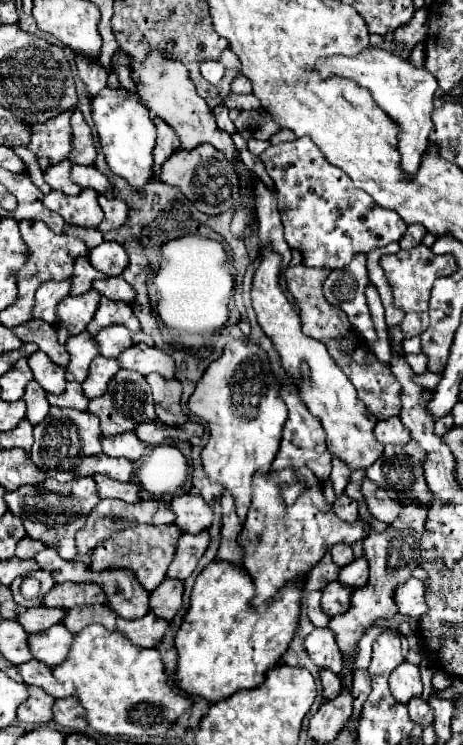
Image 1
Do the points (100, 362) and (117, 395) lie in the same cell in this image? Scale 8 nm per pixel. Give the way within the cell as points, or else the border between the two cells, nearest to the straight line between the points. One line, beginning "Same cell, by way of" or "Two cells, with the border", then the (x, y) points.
Two cells, with the border (89, 400), (104, 395), (106, 390), (108, 390), (110, 382), (116, 377), (120, 369)

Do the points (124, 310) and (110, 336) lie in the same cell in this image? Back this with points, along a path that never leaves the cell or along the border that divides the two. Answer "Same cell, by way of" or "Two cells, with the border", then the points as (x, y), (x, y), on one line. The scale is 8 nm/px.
Two cells, with the border (93, 336), (100, 332), (101, 329), (113, 325), (125, 326), (127, 329), (130, 329), (130, 332), (132, 332)

